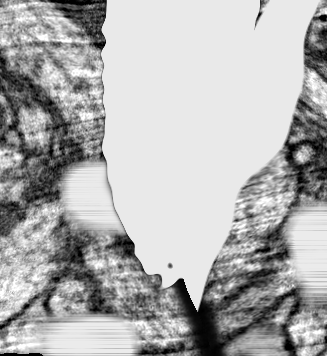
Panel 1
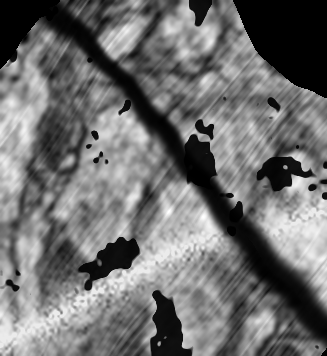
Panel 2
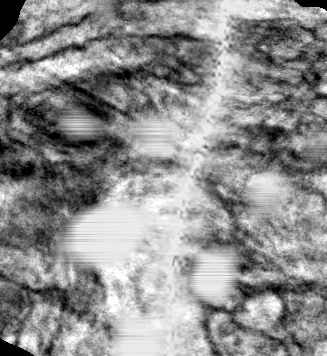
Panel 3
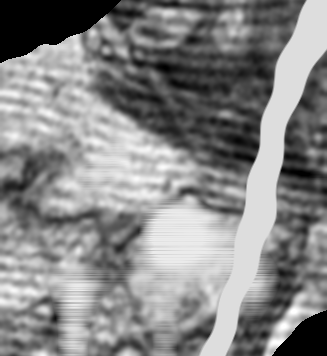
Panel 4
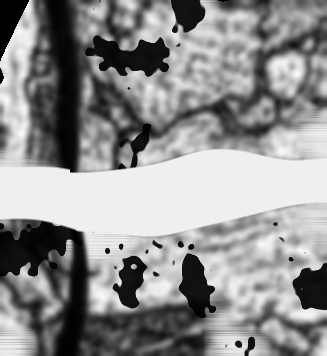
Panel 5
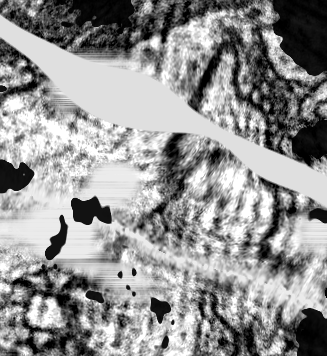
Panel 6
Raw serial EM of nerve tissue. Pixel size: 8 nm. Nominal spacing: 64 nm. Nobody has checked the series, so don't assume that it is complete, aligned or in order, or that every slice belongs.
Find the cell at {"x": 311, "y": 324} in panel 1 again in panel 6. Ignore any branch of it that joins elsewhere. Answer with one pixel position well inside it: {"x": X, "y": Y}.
{"x": 292, "y": 241}

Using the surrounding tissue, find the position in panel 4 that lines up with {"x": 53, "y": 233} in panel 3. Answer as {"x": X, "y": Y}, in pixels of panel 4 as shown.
{"x": 158, "y": 77}

